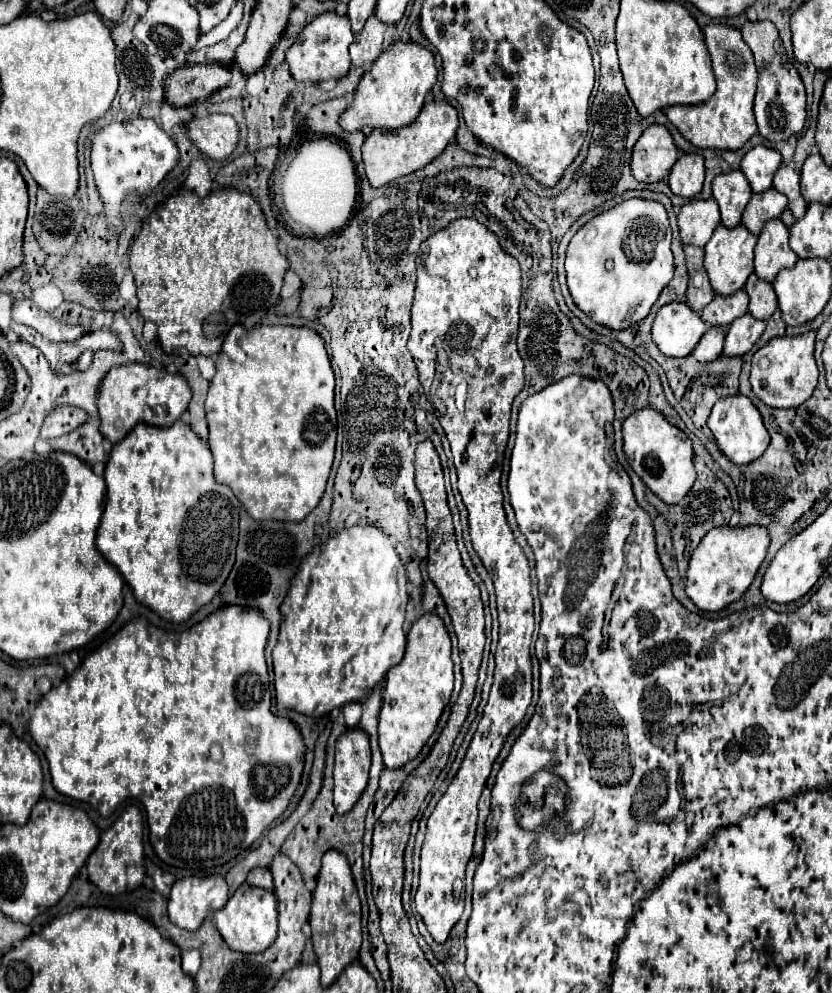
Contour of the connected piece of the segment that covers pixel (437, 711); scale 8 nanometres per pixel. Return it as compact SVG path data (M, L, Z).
M424 614L408 632L406 654L398 666L388 672L382 710L378 718L378 746L386 768L396 770L418 756L422 746L434 734L444 706L450 702L454 672L450 658L450 636L436 614Z

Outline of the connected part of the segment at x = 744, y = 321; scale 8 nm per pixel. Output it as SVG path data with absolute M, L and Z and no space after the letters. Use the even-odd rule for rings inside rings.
M744 314L732 322L730 330L726 332L726 342L724 342L724 356L744 356L756 340L764 332L764 322L756 320L752 314Z

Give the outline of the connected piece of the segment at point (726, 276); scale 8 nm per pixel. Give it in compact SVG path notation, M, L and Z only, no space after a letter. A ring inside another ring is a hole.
M722 224L716 226L712 238L708 240L704 252L704 268L708 272L710 284L714 288L716 294L722 296L730 296L734 292L738 292L740 288L744 288L748 276L754 272L754 246L756 246L756 236L752 232L748 232L742 224L738 224L736 228L726 228Z

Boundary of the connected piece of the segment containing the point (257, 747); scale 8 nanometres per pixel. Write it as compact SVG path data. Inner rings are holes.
M222 606L180 634L168 634L142 616L130 620L74 674L52 686L28 720L28 730L50 764L54 788L88 802L102 816L110 816L128 798L142 802L156 854L176 868L208 874L248 850L288 808L306 750L298 728L270 712L264 658L268 630L260 610L246 606ZM218 750L222 756L216 756Z

